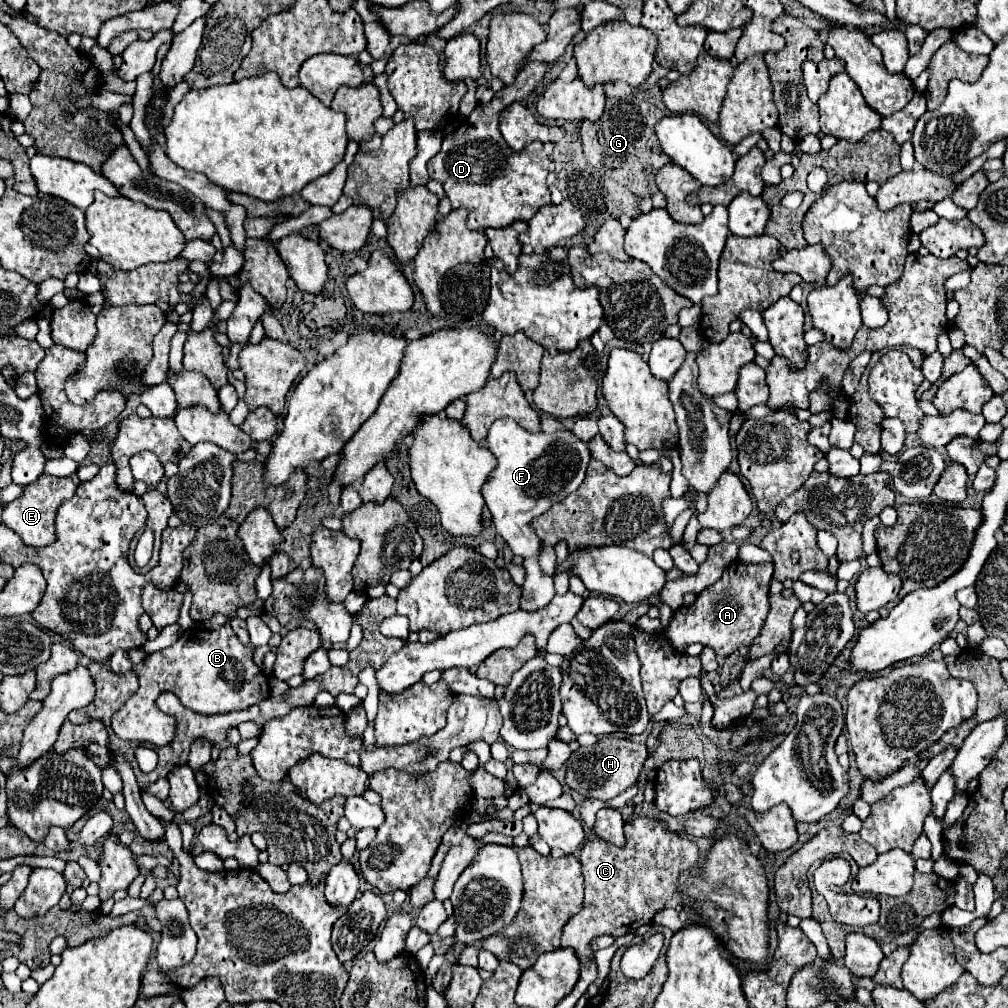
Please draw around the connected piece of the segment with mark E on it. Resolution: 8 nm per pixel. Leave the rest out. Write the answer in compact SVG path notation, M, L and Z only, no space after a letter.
M75 472L65 478L41 474L33 484L25 488L23 496L19 496L17 500L13 500L11 504L3 508L3 524L11 528L13 532L17 532L27 546L45 548L53 544L55 542L55 512L63 502L73 498L77 486L79 486L79 478Z

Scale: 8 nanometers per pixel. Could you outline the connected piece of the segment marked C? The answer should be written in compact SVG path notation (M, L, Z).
M635 816L633 820L629 820L625 824L625 838L627 838L627 846L625 848L617 848L613 844L607 844L603 840L591 840L583 846L581 850L581 866L583 866L583 878L585 878L585 902L579 914L575 914L563 928L561 934L561 946L563 948L573 948L577 952L577 958L581 960L581 964L589 966L593 960L593 950L591 950L591 942L603 934L611 934L611 932L627 932L631 928L631 924L641 922L643 916L647 918L647 922L653 920L655 912L659 912L661 908L667 906L667 902L677 896L679 892L679 876L685 870L693 870L699 864L701 852L699 846L689 840L685 834L679 834L675 830L671 830L665 822L661 820L651 820L645 816Z

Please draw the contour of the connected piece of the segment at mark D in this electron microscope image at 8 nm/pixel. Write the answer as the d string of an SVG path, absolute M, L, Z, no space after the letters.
M531 62L527 64L517 80L511 86L505 86L495 98L487 104L477 104L469 118L451 134L443 138L443 146L427 164L429 176L443 184L451 206L465 208L469 212L467 228L485 230L485 228L505 228L517 220L531 220L539 208L551 204L549 188L545 184L549 156L543 150L543 142L535 140L525 146L521 152L509 148L505 138L499 132L499 112L503 106L525 100L535 86L543 80L551 64Z

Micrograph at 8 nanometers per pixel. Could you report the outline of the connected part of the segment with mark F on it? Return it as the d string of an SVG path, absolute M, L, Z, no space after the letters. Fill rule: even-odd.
M501 418L493 422L487 436L487 448L497 456L499 466L495 468L489 484L485 484L485 502L493 514L493 524L497 532L507 540L513 554L525 558L527 578L521 586L521 608L537 610L551 602L555 596L553 578L539 570L539 540L531 534L531 520L547 512L553 504L565 500L571 492L579 488L585 478L589 464L589 448L573 432L559 430L555 434L531 434L523 430L515 420Z

